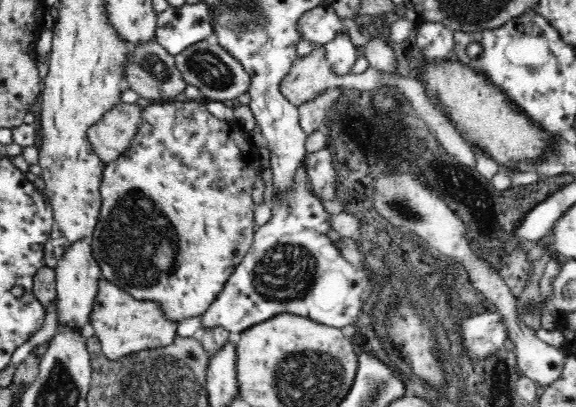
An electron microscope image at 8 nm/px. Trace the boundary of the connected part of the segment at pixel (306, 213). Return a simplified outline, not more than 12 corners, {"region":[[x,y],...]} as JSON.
{"region":[[299,167],[202,328],[356,324],[370,276]]}

